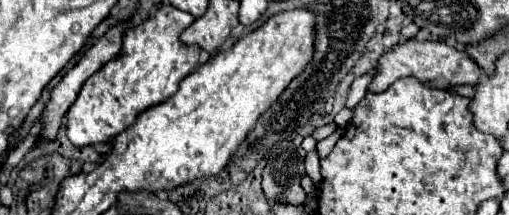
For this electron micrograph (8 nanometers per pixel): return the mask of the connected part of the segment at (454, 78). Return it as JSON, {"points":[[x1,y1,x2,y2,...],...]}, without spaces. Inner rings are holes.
{"points":[[408,40,404,44,394,46,390,52,386,52,378,66,376,66,376,78,368,86,370,92,382,92,386,90,394,80,414,76,422,84,430,88,448,88,448,86,460,86,460,84,476,84,480,78,480,68,474,64,474,60,464,52,456,50,454,46,448,46,446,42,440,40,428,40,428,42,418,42,418,40]]}

